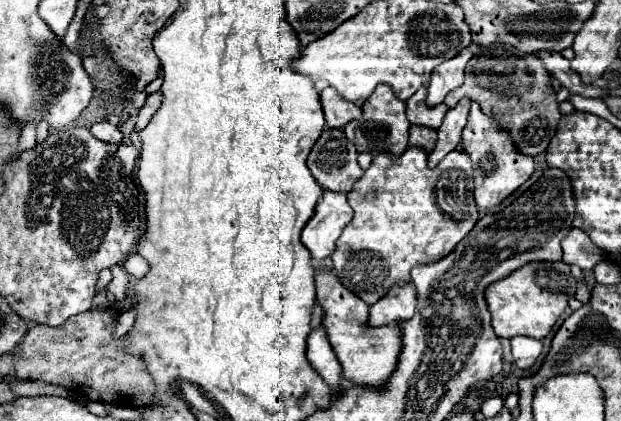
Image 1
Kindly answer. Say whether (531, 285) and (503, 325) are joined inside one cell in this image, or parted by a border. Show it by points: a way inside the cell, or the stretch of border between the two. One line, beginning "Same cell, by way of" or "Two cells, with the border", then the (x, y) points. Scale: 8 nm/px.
Same cell, by way of (532, 290), (518, 305)

